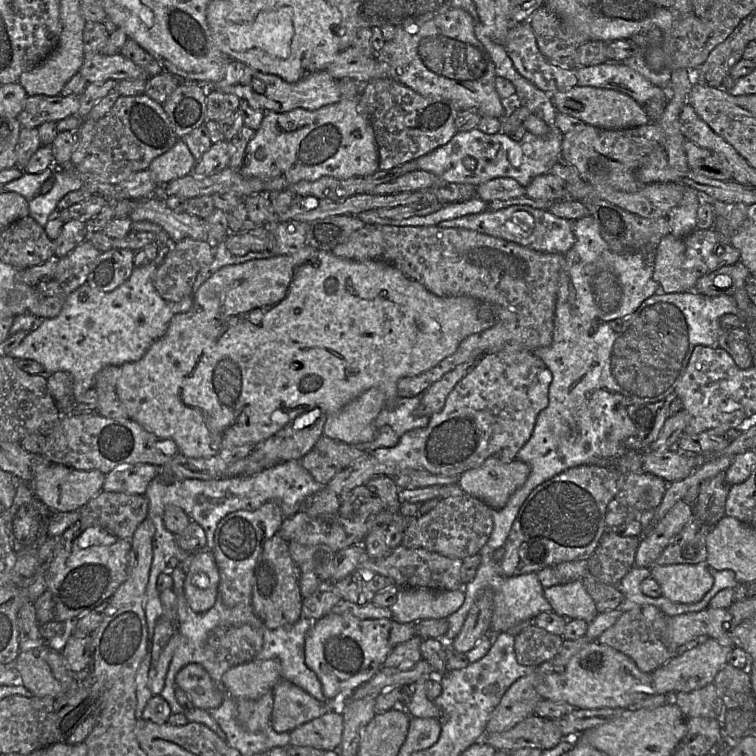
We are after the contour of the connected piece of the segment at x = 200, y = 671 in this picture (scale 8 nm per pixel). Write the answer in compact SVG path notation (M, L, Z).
M197 663L186 665L177 673L176 685L189 695L194 707L206 711L219 707L225 698L207 670Z

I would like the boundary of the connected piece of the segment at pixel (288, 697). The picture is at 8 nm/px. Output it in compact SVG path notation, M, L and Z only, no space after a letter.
M281 679L274 686L273 701L271 726L279 733L291 732L333 709L332 703L315 699L285 679Z

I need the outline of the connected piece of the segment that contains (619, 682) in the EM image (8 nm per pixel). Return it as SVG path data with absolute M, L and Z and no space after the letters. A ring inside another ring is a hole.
M592 641L570 659L563 672L553 672L546 675L538 684L536 690L542 699L565 702L574 708L594 709L606 707L635 711L641 708L657 708L668 702L666 695L654 692L651 684L652 674L642 672L630 657L610 646Z

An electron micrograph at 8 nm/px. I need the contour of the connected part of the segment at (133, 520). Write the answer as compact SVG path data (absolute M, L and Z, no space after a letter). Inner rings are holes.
M101 490L79 509L79 519L91 518L109 534L132 541L137 527L148 515L149 501L144 495Z

